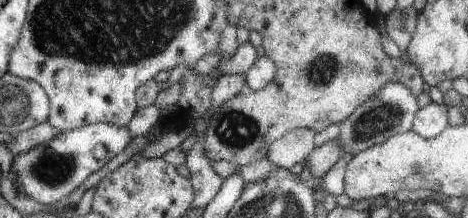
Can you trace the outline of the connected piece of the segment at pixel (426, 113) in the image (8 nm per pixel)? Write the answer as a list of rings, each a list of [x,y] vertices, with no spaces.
[[[433,102],[415,113],[410,131],[423,138],[435,138],[444,133],[448,127],[448,107]]]

